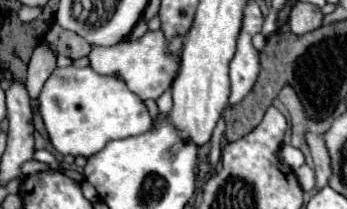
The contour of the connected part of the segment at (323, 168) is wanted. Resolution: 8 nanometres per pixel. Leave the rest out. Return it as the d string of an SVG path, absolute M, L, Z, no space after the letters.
M306 132L304 134L304 140L310 148L310 154L312 154L312 160L314 160L314 172L316 172L316 188L324 188L328 186L328 180L330 180L330 156L328 156L328 150L322 142L322 138L314 132Z

